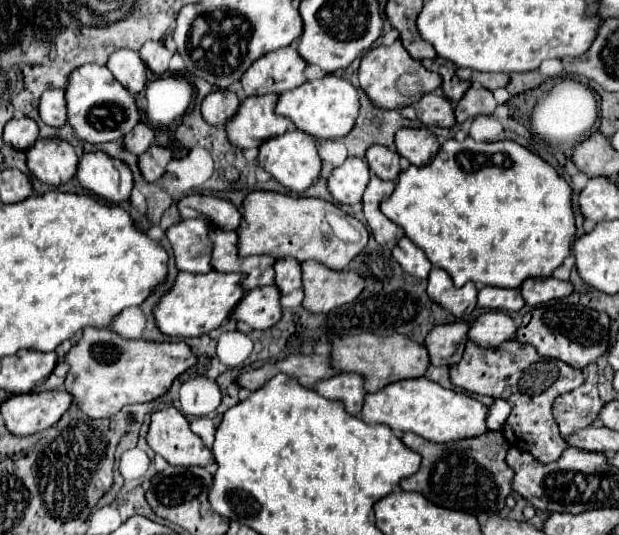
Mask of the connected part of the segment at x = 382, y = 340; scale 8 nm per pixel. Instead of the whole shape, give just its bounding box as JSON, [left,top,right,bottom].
[330,332,430,392]

